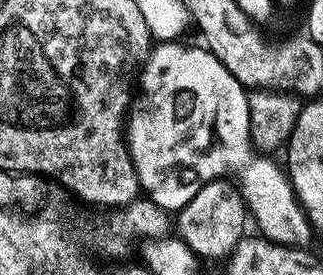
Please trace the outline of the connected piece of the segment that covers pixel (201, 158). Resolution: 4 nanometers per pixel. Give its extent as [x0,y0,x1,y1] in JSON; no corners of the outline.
[129,41,303,245]

